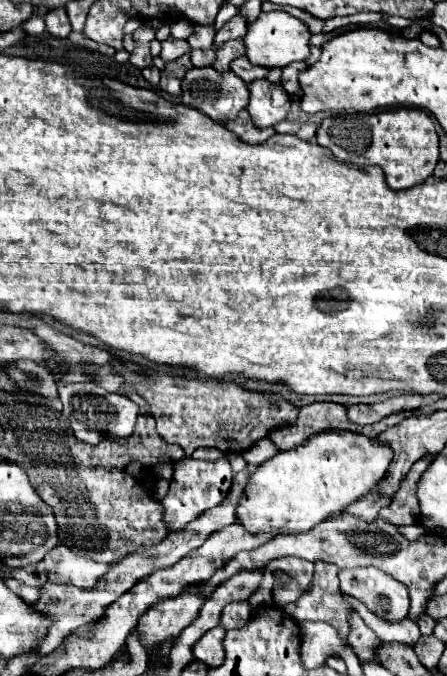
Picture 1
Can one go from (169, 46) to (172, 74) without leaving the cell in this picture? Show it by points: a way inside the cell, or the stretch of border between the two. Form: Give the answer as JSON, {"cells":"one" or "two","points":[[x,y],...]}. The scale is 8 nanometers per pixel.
{"cells":"two","points":[[166,63],[177,60],[180,56],[190,53]]}

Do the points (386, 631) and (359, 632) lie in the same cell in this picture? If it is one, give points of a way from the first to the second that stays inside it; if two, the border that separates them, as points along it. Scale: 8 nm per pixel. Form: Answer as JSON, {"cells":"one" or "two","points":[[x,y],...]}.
{"cells":"two","points":[[353,609],[358,614],[360,614],[362,620],[364,620],[364,622],[366,623],[366,626],[373,630],[373,633],[379,638],[379,641]]}

